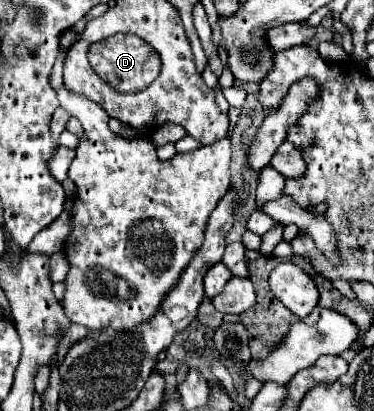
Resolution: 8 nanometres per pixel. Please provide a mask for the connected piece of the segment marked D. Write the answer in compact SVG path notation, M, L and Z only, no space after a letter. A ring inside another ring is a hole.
M112 35L100 43L94 43L88 51L88 59L96 75L100 75L100 79L104 79L112 89L120 93L144 91L156 79L156 75L160 75L162 69L160 55L150 47L150 43L136 35Z

